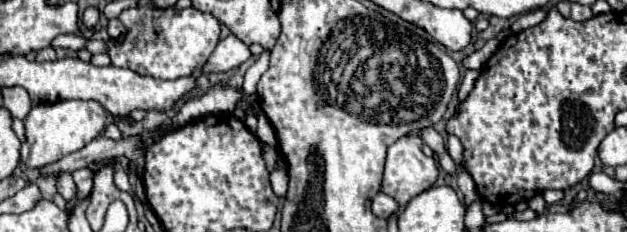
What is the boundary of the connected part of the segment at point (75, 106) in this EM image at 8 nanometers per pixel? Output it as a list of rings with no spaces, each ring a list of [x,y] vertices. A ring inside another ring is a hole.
[[[63,100],[53,106],[33,106],[25,118],[25,142],[21,142],[21,162],[35,170],[61,160],[65,154],[81,150],[105,130],[105,108],[95,100]]]

